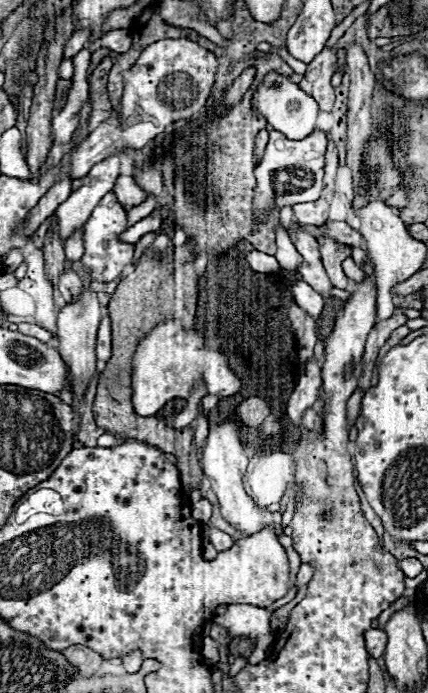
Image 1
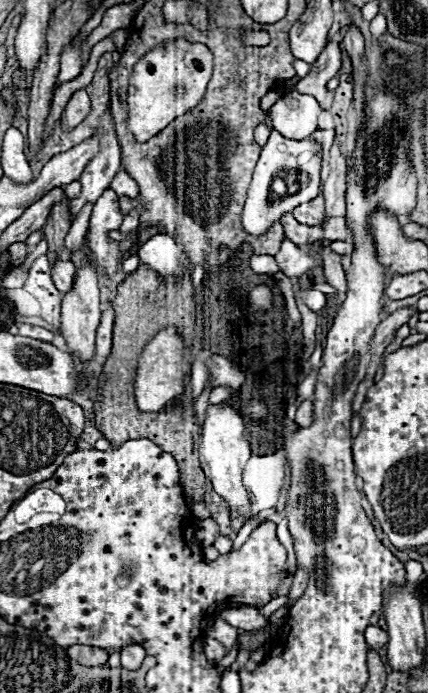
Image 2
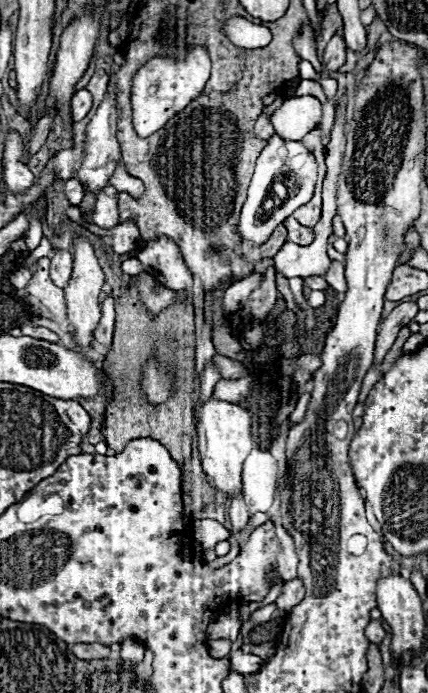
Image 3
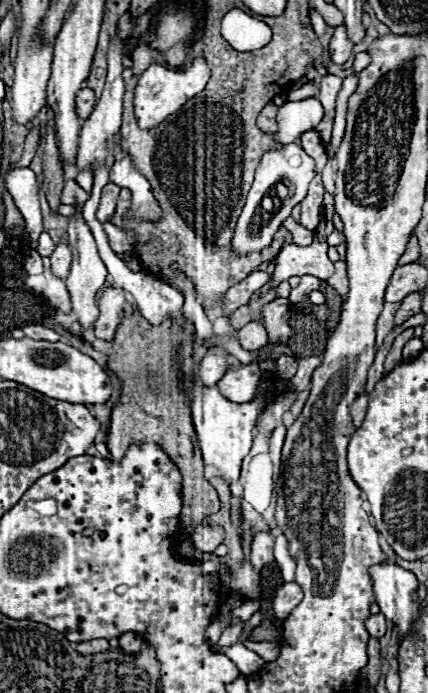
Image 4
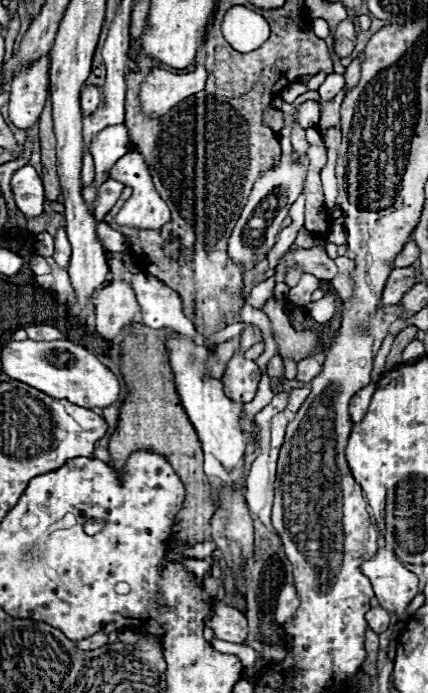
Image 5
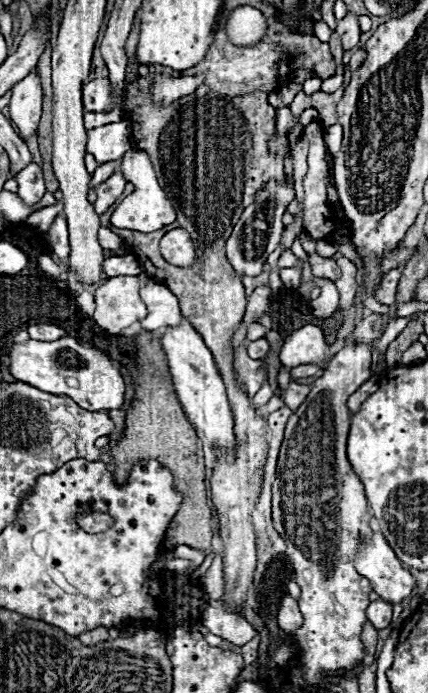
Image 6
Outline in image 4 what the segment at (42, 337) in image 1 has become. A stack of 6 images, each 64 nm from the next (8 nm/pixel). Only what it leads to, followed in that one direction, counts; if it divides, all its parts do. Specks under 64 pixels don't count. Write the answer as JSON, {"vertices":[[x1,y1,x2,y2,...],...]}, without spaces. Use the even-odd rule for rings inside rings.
{"vertices":[[24,326,22,330,28,338,34,338,34,340,48,340,48,342,58,342,60,340,60,336,46,326]]}

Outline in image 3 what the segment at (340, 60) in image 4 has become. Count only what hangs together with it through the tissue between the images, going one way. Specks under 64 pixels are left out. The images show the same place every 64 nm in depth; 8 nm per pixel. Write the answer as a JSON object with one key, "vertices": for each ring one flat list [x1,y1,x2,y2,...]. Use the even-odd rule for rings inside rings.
{"vertices":[[338,30,334,34,334,38,328,42,326,46,326,52,322,56,322,64,324,64,324,72,320,76,330,76,330,72,336,72,340,70,340,66,344,64,346,60,346,44,344,44,344,36,342,36,342,30]]}

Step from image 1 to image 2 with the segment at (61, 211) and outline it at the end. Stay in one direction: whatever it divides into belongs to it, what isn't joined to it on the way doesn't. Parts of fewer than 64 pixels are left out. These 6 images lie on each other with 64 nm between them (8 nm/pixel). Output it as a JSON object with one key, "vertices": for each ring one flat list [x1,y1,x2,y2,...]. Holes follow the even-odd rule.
{"vertices":[[106,112,102,116,96,132,102,134,102,138,100,138,102,150,100,150,100,154,96,154,96,158,92,158,92,162,86,166,84,174,80,176,80,182,82,182,80,196,68,200,70,220,78,218,80,210,86,202,96,202,102,196,102,192,110,188,110,182,120,172,120,144,116,140,114,122,112,122,110,112]]}

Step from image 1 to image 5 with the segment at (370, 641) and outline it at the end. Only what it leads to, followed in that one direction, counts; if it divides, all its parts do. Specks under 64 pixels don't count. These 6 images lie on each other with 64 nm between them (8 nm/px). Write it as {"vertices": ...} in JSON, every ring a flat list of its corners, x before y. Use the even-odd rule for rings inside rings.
{"vertices":[[372,608,368,614,366,614,366,620,368,620,368,626,376,632,376,634,380,634,380,632,384,632,386,628,388,628,388,624,390,624,390,614,384,610,384,608]]}

